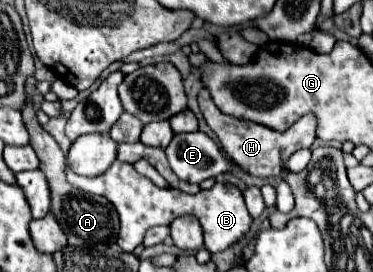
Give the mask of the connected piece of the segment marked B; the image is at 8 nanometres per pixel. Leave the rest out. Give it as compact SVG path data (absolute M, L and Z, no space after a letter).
M116 160L104 174L86 178L74 174L70 168L66 168L68 182L76 188L88 192L88 194L100 194L108 198L118 214L120 214L120 234L118 234L118 246L124 252L132 252L138 244L144 242L144 234L152 226L170 224L174 218L190 214L200 220L200 226L204 230L204 246L210 252L224 252L226 248L234 246L240 238L246 236L246 232L252 226L252 218L246 210L242 192L234 184L220 184L216 182L210 190L200 190L200 194L186 194L182 190L174 188L158 188L148 178L140 176L132 164Z

